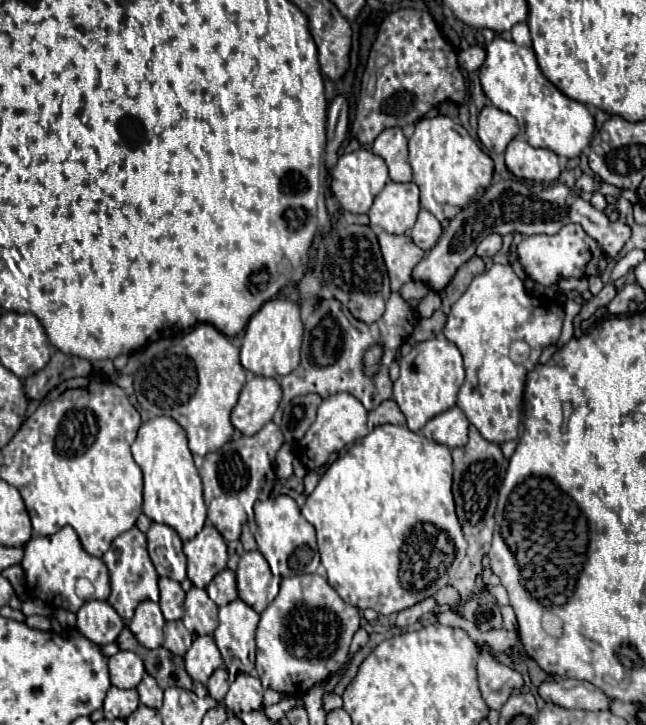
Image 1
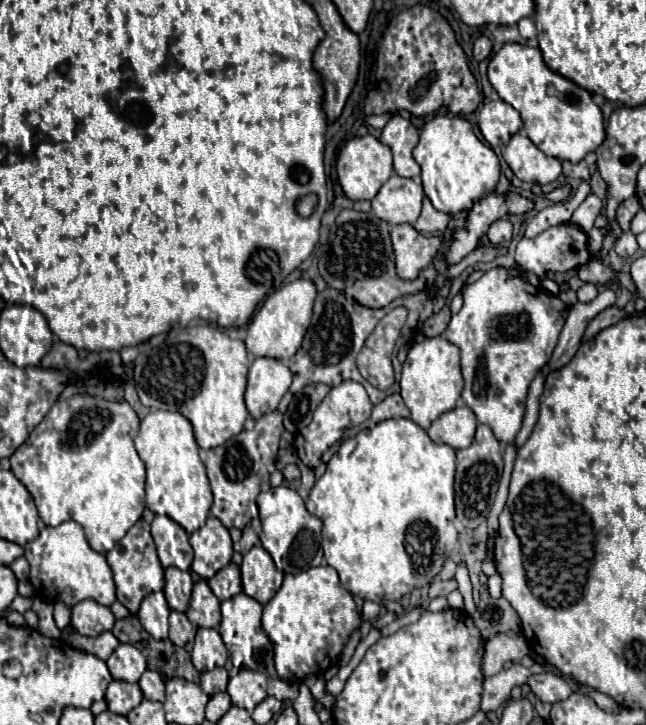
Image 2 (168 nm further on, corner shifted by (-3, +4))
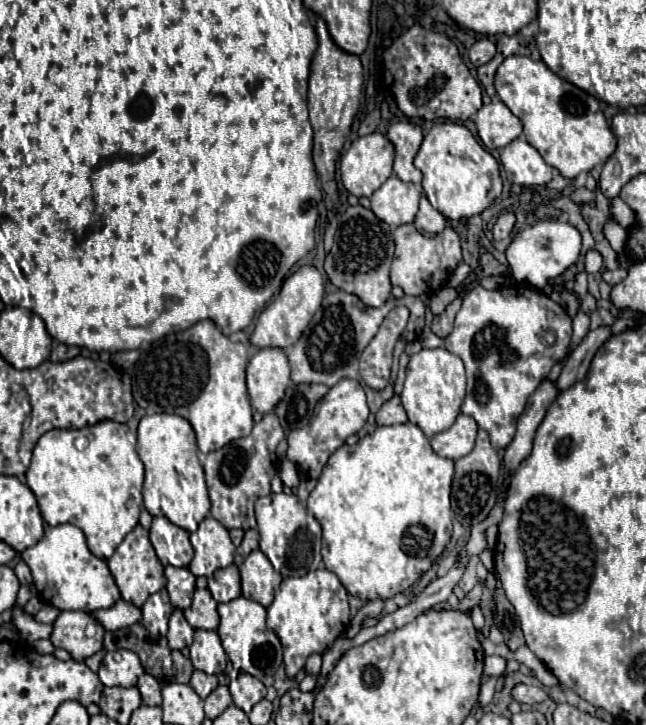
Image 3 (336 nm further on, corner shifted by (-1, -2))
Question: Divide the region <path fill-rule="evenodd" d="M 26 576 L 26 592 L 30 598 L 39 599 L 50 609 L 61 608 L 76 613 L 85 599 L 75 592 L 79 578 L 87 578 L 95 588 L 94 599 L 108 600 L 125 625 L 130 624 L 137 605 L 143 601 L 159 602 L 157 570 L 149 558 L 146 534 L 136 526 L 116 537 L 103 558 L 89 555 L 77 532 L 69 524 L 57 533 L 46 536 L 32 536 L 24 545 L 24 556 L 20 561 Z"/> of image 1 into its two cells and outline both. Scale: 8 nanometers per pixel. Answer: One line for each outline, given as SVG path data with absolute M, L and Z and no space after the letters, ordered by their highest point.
M69 524L53 535L33 535L24 545L24 556L20 564L26 576L25 593L30 598L43 601L50 609L61 608L76 613L83 606L86 600L79 598L75 592L75 584L79 578L87 578L93 584L94 599L106 601L111 593L107 566L102 558L93 557L83 549L77 532Z
M136 526L116 537L109 550L103 555L103 563L107 566L110 578L108 603L117 611L125 625L130 624L137 605L143 601L159 602L157 570L149 558L146 534Z

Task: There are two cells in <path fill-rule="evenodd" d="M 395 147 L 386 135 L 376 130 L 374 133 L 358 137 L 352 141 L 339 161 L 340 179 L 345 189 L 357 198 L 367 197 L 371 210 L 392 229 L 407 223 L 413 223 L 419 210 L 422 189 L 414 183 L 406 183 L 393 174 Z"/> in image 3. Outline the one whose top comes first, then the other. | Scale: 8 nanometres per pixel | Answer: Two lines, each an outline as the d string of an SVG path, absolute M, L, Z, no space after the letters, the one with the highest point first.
M376 130L374 133L358 137L352 141L349 149L345 151L339 161L340 179L345 189L357 198L370 198L372 193L382 186L386 179L393 175L395 147L386 135Z
M393 174L369 198L371 210L392 229L413 223L419 210L422 189Z

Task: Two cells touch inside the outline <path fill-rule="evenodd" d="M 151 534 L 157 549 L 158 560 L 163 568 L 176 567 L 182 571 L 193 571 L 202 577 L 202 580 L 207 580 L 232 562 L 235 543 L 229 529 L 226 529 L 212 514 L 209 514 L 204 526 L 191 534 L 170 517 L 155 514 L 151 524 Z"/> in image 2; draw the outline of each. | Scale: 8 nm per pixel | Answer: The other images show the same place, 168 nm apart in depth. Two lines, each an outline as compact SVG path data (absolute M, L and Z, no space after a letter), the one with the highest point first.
M155 514L151 524L151 534L158 560L163 568L191 570L194 553L189 542L189 533L181 525L166 515Z
M209 514L204 526L189 534L194 553L191 570L202 580L211 579L232 562L234 542L229 529Z

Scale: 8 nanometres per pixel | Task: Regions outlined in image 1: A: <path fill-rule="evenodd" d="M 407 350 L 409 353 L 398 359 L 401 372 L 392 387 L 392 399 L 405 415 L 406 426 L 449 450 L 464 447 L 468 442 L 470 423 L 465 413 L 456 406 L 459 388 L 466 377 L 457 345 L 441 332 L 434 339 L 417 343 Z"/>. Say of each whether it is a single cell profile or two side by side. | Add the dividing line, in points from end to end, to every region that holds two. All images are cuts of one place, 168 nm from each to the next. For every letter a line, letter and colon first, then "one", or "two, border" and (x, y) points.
A: two, border (455, 406), (453, 405), (433, 416), (422, 427), (421, 432)

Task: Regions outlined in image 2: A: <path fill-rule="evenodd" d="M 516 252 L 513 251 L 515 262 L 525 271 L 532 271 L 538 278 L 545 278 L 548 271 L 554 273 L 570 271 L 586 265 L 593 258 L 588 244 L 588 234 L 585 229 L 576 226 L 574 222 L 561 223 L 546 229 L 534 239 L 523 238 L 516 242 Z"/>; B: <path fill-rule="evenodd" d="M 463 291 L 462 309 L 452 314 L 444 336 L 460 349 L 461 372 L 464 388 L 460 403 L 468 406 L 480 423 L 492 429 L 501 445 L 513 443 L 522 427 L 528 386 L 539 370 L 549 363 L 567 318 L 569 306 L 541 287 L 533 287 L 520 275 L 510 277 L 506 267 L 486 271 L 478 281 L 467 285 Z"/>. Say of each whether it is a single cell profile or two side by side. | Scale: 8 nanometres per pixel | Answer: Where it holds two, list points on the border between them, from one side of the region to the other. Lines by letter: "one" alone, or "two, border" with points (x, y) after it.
A: one
B: one

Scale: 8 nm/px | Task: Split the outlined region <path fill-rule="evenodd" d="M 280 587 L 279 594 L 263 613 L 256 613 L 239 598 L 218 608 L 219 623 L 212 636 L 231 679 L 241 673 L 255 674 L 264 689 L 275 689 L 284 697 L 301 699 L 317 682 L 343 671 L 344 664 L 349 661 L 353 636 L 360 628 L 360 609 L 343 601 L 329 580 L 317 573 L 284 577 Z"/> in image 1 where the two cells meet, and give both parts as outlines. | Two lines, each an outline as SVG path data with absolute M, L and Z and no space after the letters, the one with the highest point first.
M317 573L284 577L280 587L279 594L269 607L260 613L255 634L255 675L261 680L264 689L275 689L283 693L284 697L301 699L317 682L328 680L335 673L343 671L344 664L349 661L353 636L360 628L360 609L343 601L329 580Z
M237 598L227 605L218 608L218 627L216 627L212 636L221 652L224 668L228 671L231 679L241 673L255 674L256 663L256 640L255 634L257 624L259 624L260 614L244 603L242 599Z

